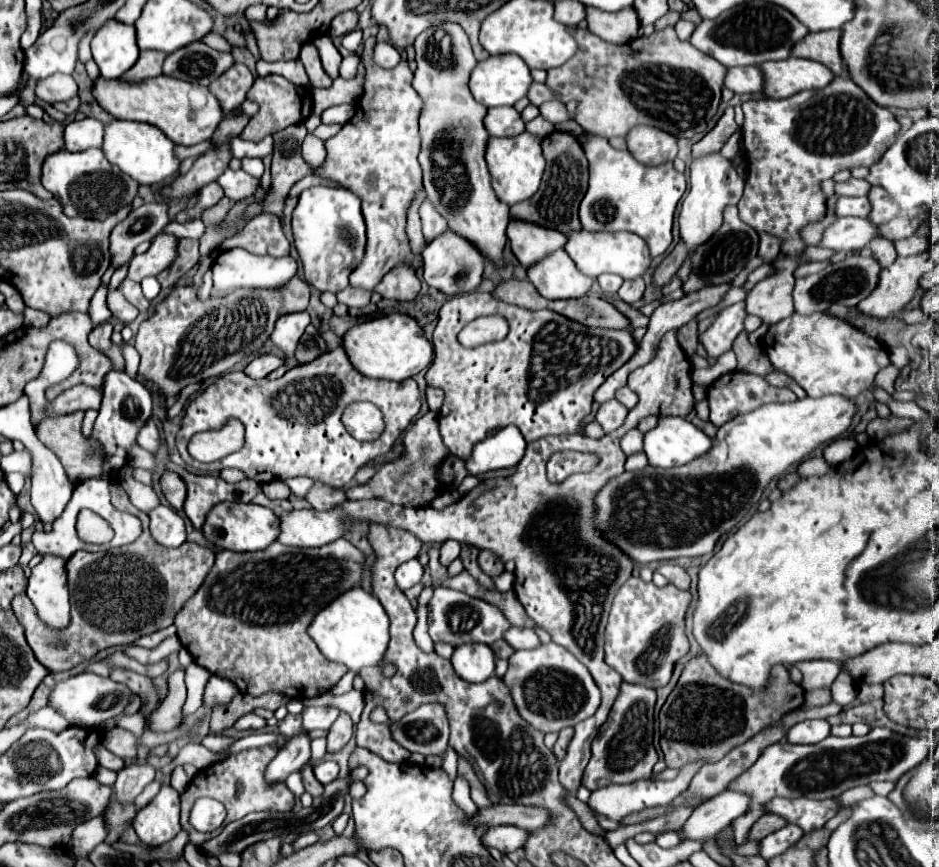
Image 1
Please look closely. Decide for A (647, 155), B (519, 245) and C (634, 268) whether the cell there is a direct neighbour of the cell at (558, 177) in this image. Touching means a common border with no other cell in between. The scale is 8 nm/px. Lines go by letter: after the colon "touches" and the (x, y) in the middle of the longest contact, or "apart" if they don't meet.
A: apart
B: touches (539, 224)
C: touches (573, 230)

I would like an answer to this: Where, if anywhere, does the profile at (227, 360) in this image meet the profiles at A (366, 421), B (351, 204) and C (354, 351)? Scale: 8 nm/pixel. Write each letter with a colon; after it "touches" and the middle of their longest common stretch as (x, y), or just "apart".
A: apart
B: touches (305, 280)
C: apart

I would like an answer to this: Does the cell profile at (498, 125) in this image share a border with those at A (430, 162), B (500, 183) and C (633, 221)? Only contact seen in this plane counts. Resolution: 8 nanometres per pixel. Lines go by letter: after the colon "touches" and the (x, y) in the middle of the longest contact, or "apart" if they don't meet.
A: touches (483, 123)
B: touches (506, 136)
C: apart

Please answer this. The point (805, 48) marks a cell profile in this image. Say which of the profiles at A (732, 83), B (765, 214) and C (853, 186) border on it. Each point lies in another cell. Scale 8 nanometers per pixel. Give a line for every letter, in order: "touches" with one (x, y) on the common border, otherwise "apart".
A: apart
B: touches (841, 75)
C: apart

